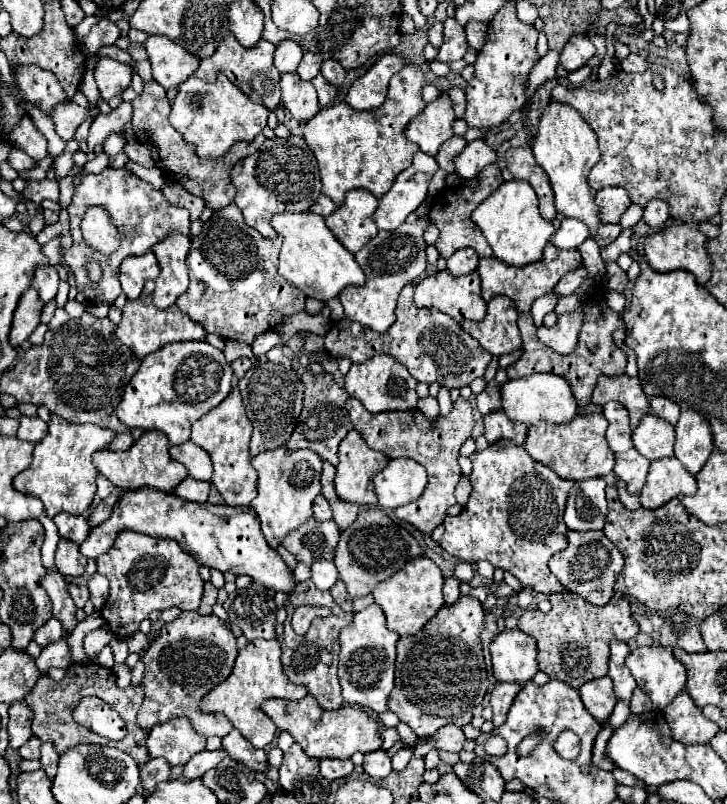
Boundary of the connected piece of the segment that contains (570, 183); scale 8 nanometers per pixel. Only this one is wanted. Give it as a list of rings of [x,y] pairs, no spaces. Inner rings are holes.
[[[551,102],[539,122],[533,146],[531,146],[537,164],[547,172],[551,188],[555,192],[555,208],[559,216],[565,218],[577,218],[583,224],[589,226],[591,236],[597,234],[597,228],[601,226],[599,206],[595,204],[595,190],[589,186],[587,176],[589,170],[595,166],[595,162],[601,158],[597,138],[593,136],[593,130],[585,124],[581,116],[577,116],[577,110],[567,108],[563,104]]]

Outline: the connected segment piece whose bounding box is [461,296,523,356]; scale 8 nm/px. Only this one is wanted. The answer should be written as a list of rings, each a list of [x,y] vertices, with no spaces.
[[[493,296],[487,304],[487,316],[483,320],[465,320],[461,326],[481,344],[483,350],[493,356],[521,350],[523,342],[517,330],[517,310],[507,296]]]

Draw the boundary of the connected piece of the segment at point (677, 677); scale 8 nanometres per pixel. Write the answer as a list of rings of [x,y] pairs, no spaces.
[[[639,646],[627,656],[637,686],[651,698],[655,710],[663,710],[679,692],[685,690],[685,666],[673,658],[671,648]]]

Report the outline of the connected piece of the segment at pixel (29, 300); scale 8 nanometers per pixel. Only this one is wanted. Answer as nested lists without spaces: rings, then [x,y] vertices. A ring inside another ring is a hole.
[[[29,288],[21,296],[21,302],[19,302],[19,306],[15,310],[15,316],[13,316],[13,324],[11,324],[11,332],[9,332],[11,346],[17,348],[23,340],[29,338],[29,334],[39,324],[41,308],[43,308],[43,302],[37,298],[37,292],[33,288]]]

